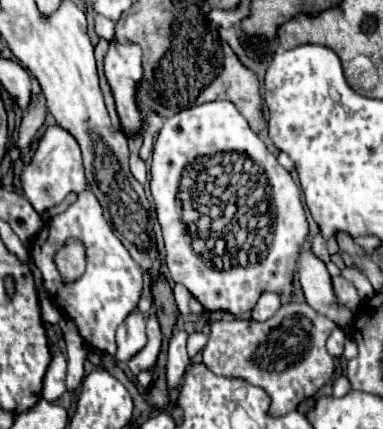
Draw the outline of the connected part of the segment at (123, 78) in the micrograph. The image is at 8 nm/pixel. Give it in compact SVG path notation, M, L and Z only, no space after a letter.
M110 43L110 51L104 59L104 73L116 99L122 129L128 135L138 133L142 119L136 105L136 87L142 79L142 49L138 49L138 45Z

